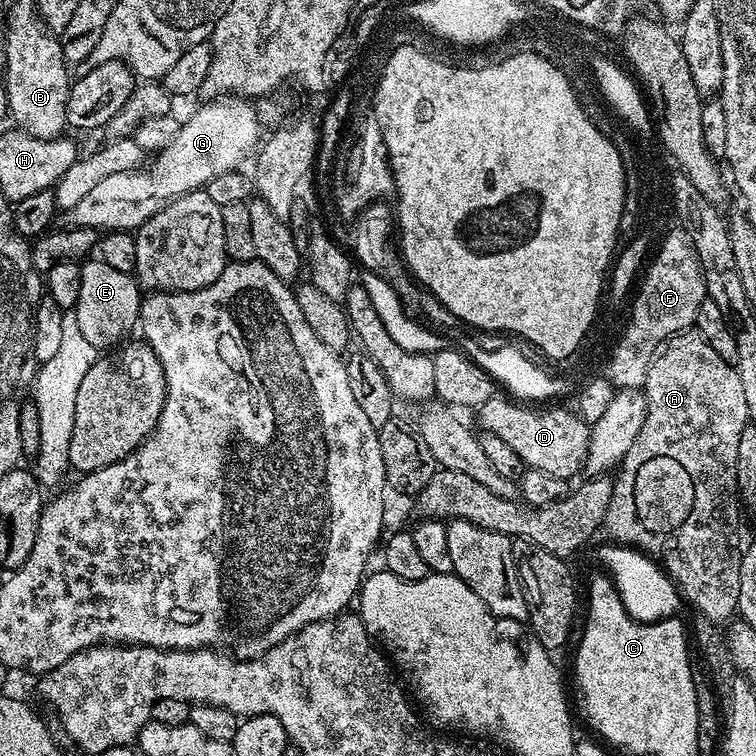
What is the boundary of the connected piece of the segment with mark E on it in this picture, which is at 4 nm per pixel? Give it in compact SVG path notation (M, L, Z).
M88 258L80 267L82 290L75 306L78 327L90 341L90 346L98 350L111 350L125 339L128 331L137 327L140 318L142 289L135 275L114 270L98 258Z

